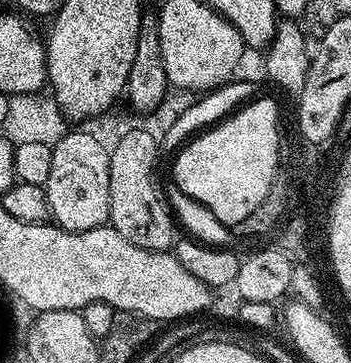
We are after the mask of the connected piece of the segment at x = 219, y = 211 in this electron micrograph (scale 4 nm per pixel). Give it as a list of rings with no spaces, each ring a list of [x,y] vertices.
[[[257,96],[219,124],[193,136],[175,154],[171,180],[190,199],[208,207],[226,226],[242,223],[272,189],[280,158],[280,113],[268,97]]]

